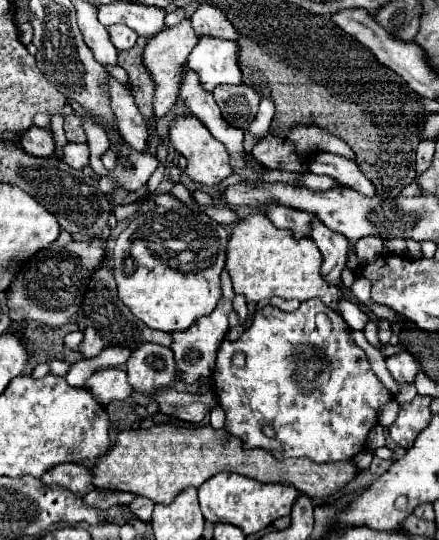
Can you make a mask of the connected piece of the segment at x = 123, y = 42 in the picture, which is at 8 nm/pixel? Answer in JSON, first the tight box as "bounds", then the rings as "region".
{"bounds":[108,25,138,51],"region":[[[110,25],[108,33],[110,33],[110,39],[112,39],[112,43],[114,43],[114,47],[118,51],[132,49],[136,39],[138,39],[138,35],[130,27],[126,27],[126,25]]]}

